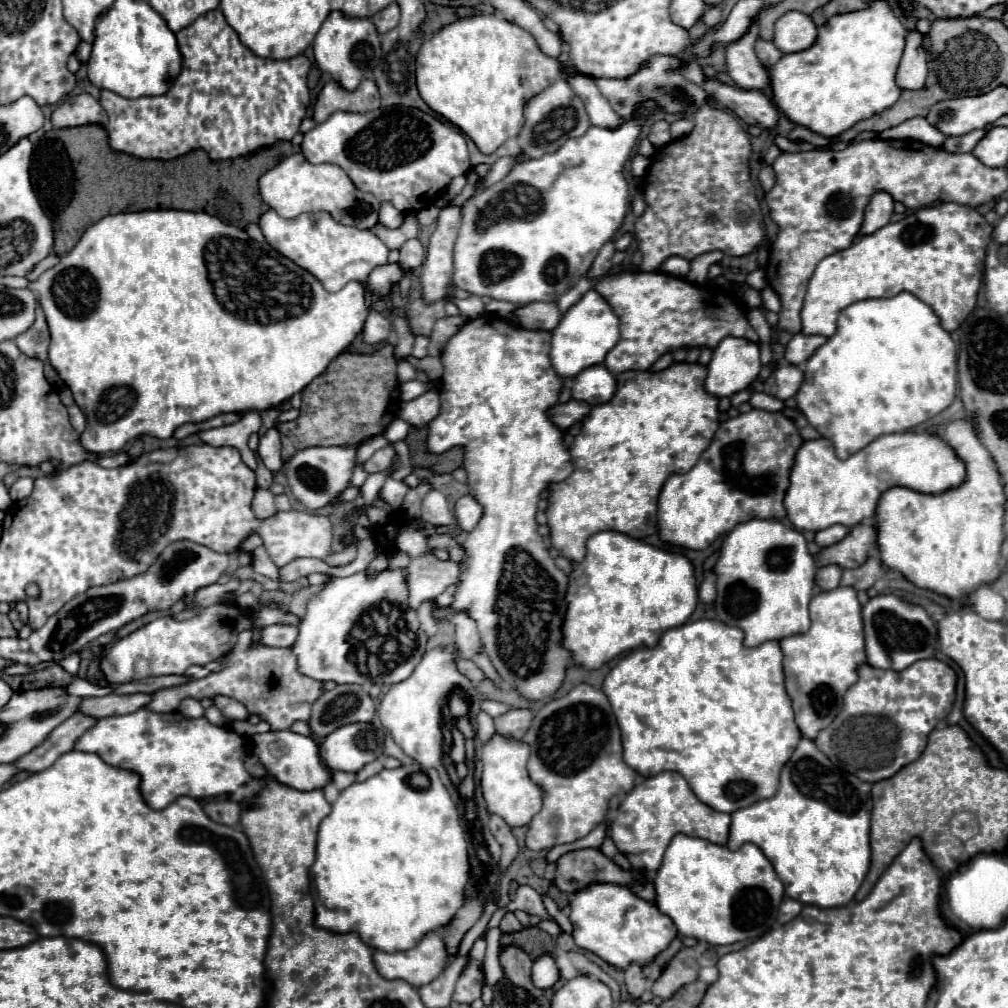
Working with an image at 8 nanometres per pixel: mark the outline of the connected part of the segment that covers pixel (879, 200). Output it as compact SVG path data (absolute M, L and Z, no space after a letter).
M875 193L871 203L867 205L865 219L861 225L859 235L871 235L877 229L885 227L893 215L893 199L889 193Z

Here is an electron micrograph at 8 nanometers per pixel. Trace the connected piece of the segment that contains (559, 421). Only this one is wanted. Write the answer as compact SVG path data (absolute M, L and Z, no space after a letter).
M569 401L565 405L557 405L551 411L551 419L555 421L555 425L559 429L569 429L575 423L581 423L585 419L585 415L589 415L591 405L589 403L577 403L577 401Z

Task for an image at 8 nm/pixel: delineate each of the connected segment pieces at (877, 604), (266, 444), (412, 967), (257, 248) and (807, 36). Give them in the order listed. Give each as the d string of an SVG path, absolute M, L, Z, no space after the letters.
M877 595L863 605L861 615L869 665L877 669L903 671L919 659L933 657L937 647L937 627L923 607L909 605L895 595Z
M269 429L261 437L261 443L259 443L257 453L261 455L265 467L271 473L281 471L281 467L283 467L283 459L281 459L281 437L279 437L279 431L277 429Z
M433 931L409 951L375 951L373 963L381 977L403 979L411 987L419 989L443 973L443 969L449 965L449 953L441 935Z
M137 211L137 213L117 213L107 215L95 225L91 225L73 251L59 259L55 267L45 271L31 289L37 291L39 303L45 311L47 321L51 319L51 345L49 345L49 363L57 375L67 383L73 393L75 403L87 415L87 429L81 435L81 445L85 451L103 455L119 453L123 445L139 435L151 435L159 439L169 439L173 431L183 423L199 423L213 419L221 413L247 413L247 411L265 411L269 407L281 405L291 399L295 393L303 391L317 375L321 375L329 361L343 353L355 335L363 329L367 307L363 299L363 285L357 281L347 283L341 291L329 293L323 285L305 269L295 265L291 259L275 251L269 243L257 243L249 239L243 229L225 225L217 217L207 213L191 211Z
M789 11L775 23L773 43L783 53L805 51L815 43L815 39L817 39L817 25L805 13Z

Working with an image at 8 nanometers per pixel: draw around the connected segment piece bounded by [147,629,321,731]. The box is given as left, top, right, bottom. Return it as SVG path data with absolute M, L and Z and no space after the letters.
M245 629L239 635L241 641L227 655L223 671L209 673L207 677L195 679L181 687L161 689L153 695L153 701L147 705L147 709L155 713L171 713L185 697L203 699L213 695L227 695L243 703L249 713L255 713L263 721L267 721L271 725L271 731L289 729L293 721L307 721L311 715L311 705L321 695L321 683L297 671L297 661L291 649L277 649L277 647L263 647L263 645L251 647L251 631Z

